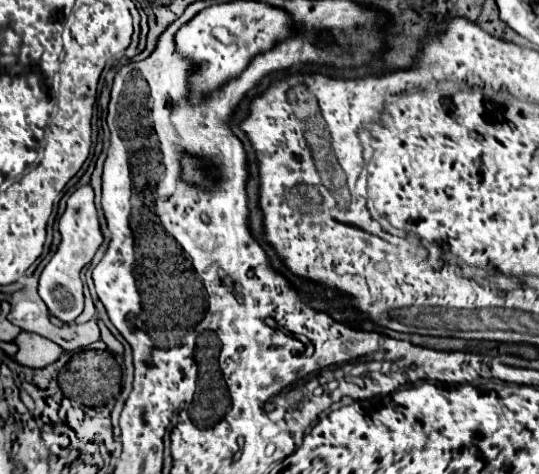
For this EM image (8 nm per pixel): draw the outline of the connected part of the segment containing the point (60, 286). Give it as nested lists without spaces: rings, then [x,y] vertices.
[[[90,184],[80,186],[76,192],[70,194],[66,212],[60,218],[60,234],[62,234],[62,242],[58,246],[58,252],[52,256],[52,260],[46,264],[46,268],[40,276],[38,294],[44,300],[44,304],[48,306],[48,312],[52,316],[62,320],[64,324],[72,324],[84,310],[80,272],[94,258],[96,250],[100,248],[100,244],[104,240],[102,230],[100,230],[98,212],[94,206],[94,190]]]

